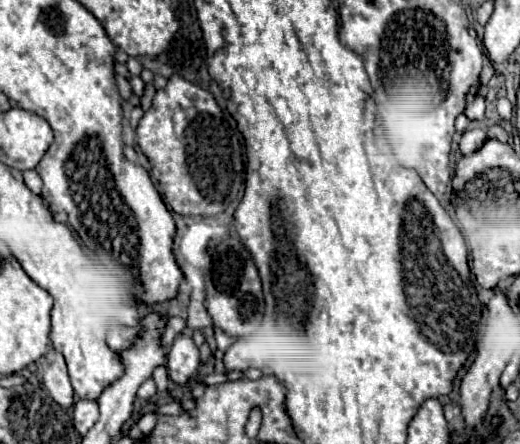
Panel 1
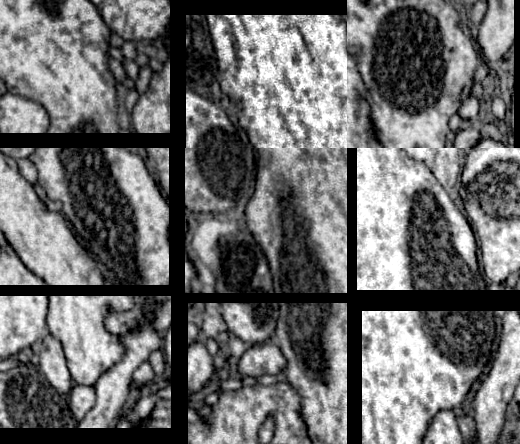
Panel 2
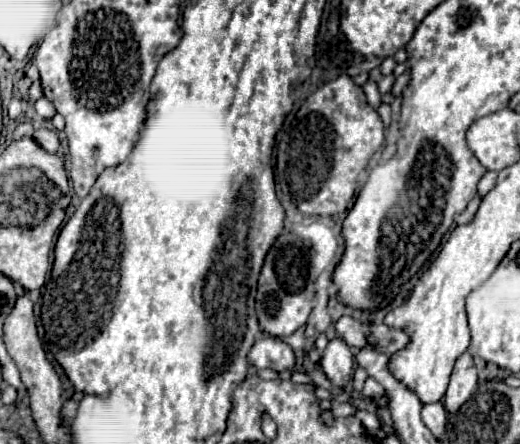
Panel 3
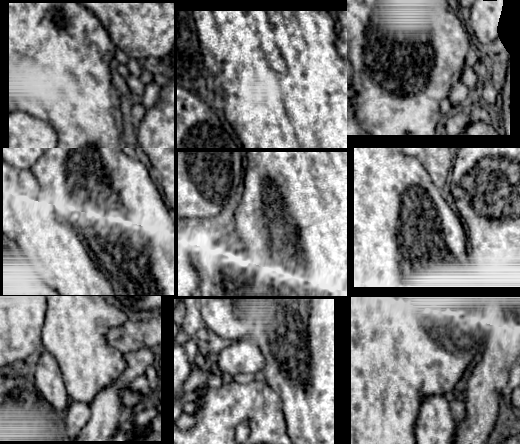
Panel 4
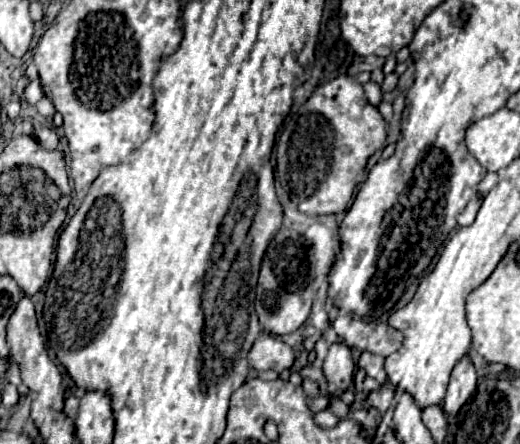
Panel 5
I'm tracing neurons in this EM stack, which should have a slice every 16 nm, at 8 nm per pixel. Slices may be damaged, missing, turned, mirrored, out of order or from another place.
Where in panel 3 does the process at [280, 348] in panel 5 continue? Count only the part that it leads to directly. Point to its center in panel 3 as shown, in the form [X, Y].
[268, 353]

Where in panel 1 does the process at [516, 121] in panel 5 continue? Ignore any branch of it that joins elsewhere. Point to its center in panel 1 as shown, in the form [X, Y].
[20, 139]

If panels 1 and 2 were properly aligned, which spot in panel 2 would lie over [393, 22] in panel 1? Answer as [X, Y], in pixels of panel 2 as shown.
[387, 22]

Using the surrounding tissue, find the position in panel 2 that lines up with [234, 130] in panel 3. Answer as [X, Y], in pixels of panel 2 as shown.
[297, 145]

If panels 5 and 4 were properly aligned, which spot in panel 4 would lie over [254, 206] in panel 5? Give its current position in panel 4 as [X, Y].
[264, 208]

